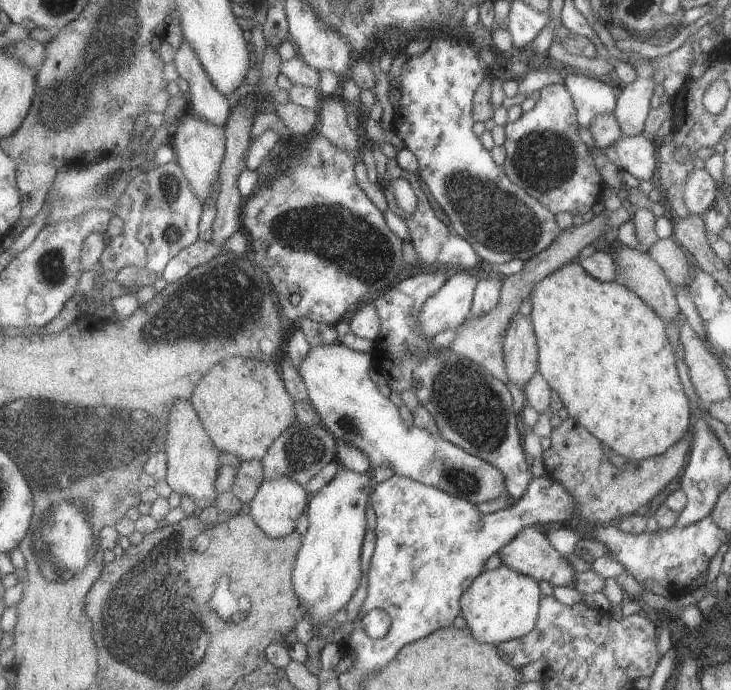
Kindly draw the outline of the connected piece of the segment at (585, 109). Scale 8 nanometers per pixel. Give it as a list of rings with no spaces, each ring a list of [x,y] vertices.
[[[563,73],[563,77],[573,98],[579,126],[588,128],[598,116],[610,114],[616,108],[617,86],[578,74]]]

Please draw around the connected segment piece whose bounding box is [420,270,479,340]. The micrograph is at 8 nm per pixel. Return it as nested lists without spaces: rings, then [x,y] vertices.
[[[460,270],[460,273],[455,274],[444,285],[444,288],[434,298],[431,298],[424,307],[424,314],[422,314],[422,320],[420,320],[420,326],[422,326],[420,330],[428,338],[435,340],[438,334],[450,330],[450,328],[459,328],[463,324],[466,324],[472,317],[478,285],[479,278],[475,271]]]

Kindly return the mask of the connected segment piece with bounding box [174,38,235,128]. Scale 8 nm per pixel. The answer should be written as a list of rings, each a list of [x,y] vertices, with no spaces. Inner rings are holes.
[[[185,38],[174,60],[181,76],[190,84],[190,109],[206,122],[227,128],[235,109],[233,101],[216,88],[194,44]]]

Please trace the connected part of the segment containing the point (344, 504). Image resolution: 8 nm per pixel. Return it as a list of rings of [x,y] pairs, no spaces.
[[[346,466],[338,478],[329,484],[322,492],[316,493],[311,499],[309,511],[310,527],[303,536],[303,549],[300,551],[294,574],[294,586],[303,602],[304,608],[310,612],[310,619],[317,625],[334,621],[333,617],[348,604],[359,592],[364,582],[363,556],[365,540],[368,534],[368,508],[372,504],[372,494],[376,483],[371,473],[361,473]]]

